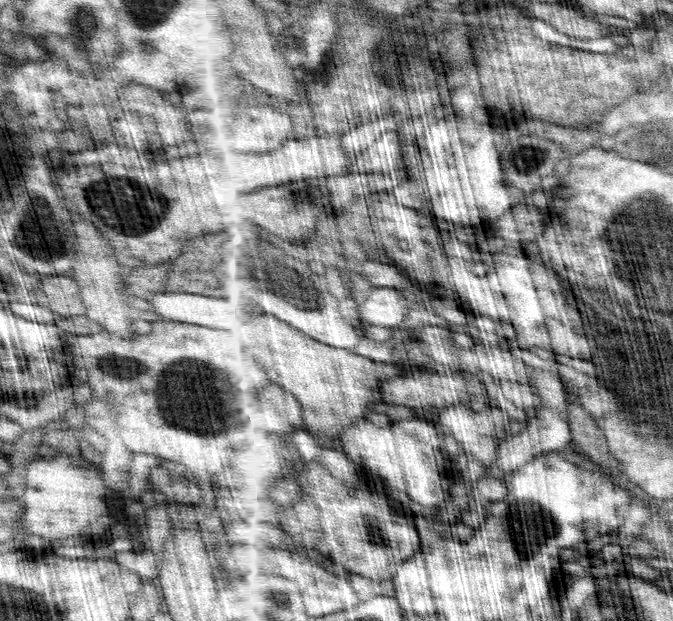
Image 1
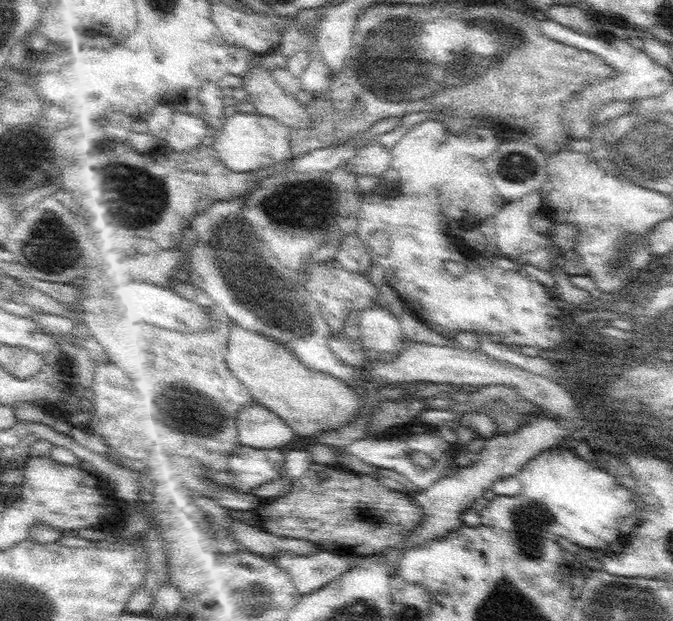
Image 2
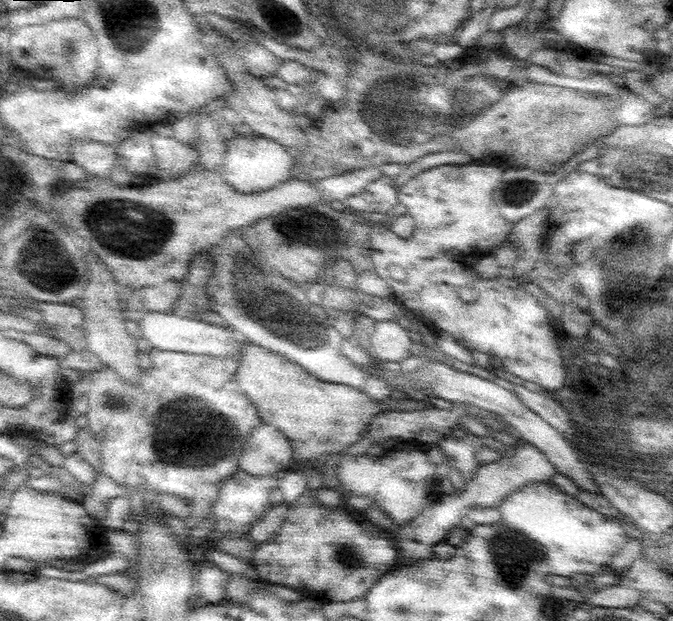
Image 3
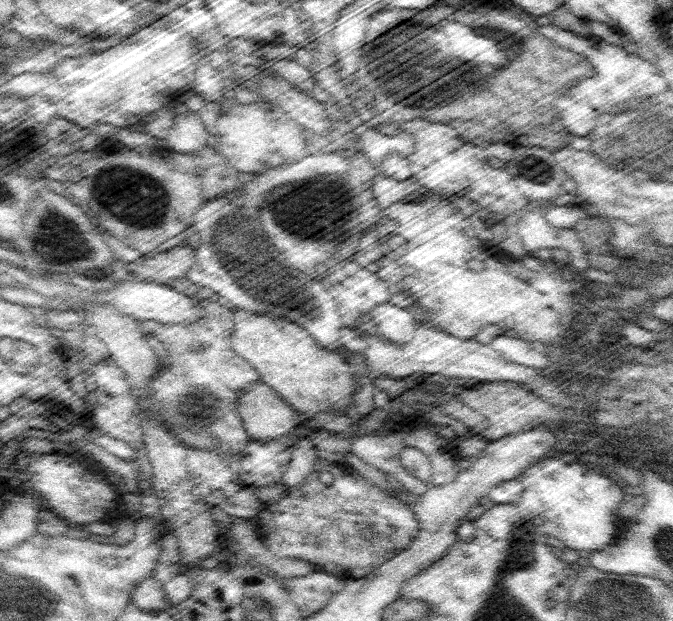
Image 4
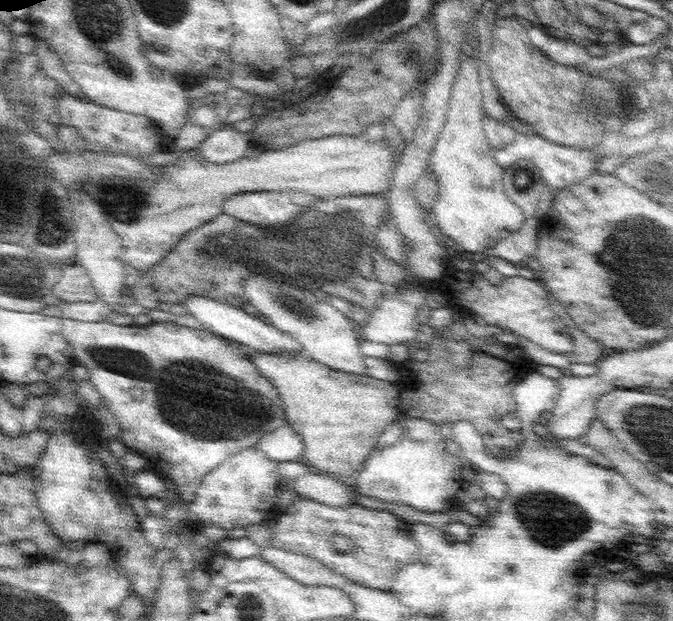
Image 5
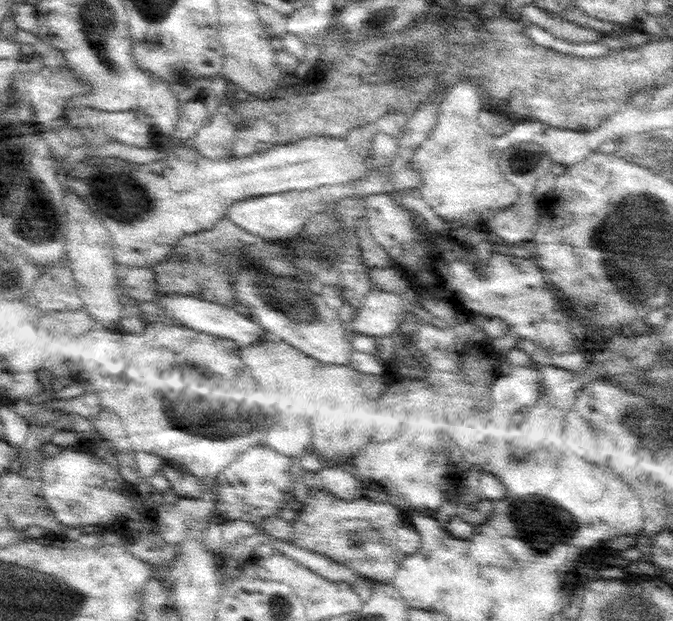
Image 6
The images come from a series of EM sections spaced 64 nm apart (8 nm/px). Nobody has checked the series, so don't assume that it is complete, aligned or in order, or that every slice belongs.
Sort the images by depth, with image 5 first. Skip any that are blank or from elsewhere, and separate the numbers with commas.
5, 6, 1, 3, 2, 4

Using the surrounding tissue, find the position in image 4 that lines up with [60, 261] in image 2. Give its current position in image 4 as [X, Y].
[62, 250]

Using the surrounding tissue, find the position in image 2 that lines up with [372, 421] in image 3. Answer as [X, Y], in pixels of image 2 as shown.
[372, 411]

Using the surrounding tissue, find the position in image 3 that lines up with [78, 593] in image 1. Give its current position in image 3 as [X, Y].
[61, 613]

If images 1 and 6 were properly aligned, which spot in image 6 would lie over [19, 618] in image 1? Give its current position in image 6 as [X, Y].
[40, 603]

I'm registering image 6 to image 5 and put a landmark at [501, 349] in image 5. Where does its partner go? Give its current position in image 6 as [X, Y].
[486, 338]

